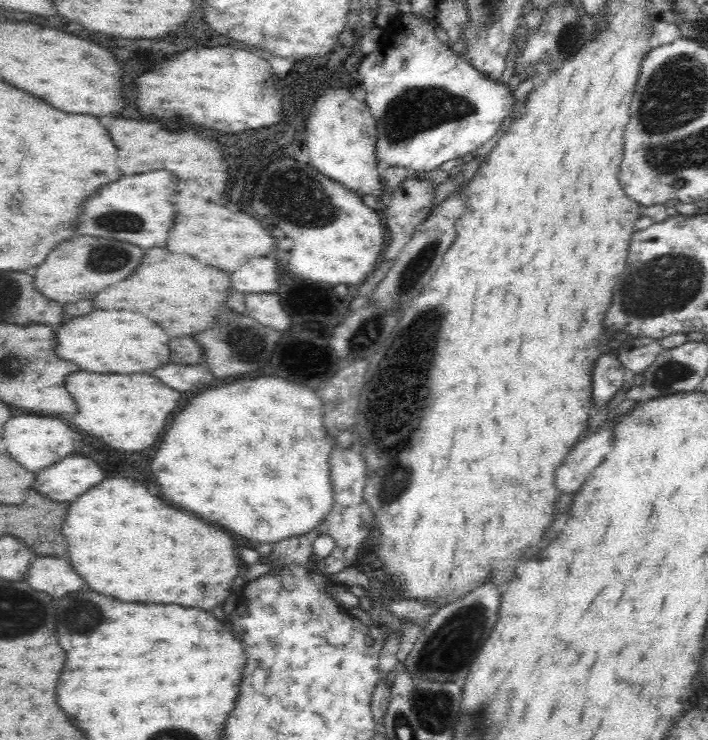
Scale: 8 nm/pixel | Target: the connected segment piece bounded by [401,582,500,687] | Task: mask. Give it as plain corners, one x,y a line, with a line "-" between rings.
482,584
476,590
463,594
441,608
421,628
406,658
401,662
403,672
410,677
413,684
418,682
452,682
462,686
465,676
478,650
482,650
486,638
490,636
500,612
500,592
494,584

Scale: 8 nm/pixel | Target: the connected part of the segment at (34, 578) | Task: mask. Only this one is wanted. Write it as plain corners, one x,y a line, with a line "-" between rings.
34,556
24,573
24,582
38,592
50,594
52,598
62,598
68,592
76,592
84,584
62,556

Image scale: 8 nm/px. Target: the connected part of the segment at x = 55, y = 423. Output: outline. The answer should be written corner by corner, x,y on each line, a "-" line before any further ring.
12,416
10,422
4,424
1,436
7,453
26,471
36,474
70,455
74,448
72,434
74,432
56,418
52,420
44,416

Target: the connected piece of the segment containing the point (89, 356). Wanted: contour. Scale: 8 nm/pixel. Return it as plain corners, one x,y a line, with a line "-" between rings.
98,310
84,314
80,318
72,318
62,326
54,327
53,353
66,360
74,362
80,370
98,372
98,374
132,374
132,372
150,372
168,362
168,336
160,330
158,324
148,320
142,314
132,314
128,310

